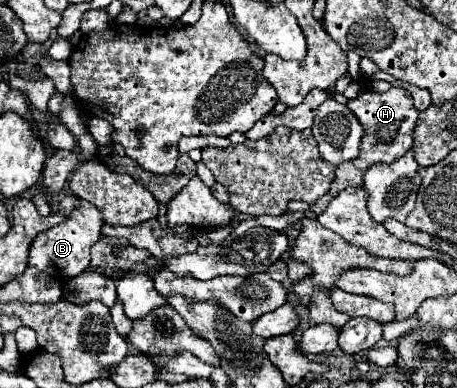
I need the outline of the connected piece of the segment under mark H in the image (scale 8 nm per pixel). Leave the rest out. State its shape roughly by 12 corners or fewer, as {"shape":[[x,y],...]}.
{"shape":[[403,88],[347,100],[365,130],[361,154],[337,166],[321,214],[371,164],[411,150],[419,112]]}

